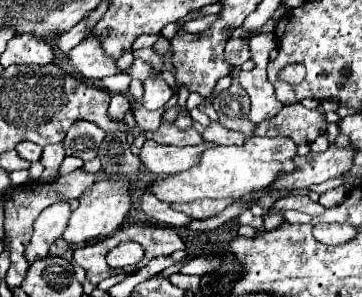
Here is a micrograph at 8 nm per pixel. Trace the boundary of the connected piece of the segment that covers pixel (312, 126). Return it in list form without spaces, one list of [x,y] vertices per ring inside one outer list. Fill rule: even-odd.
[[[287,104],[281,112],[265,122],[261,122],[255,130],[257,136],[287,136],[295,144],[311,144],[317,136],[321,136],[327,128],[323,114],[317,110],[309,110],[303,104]]]

